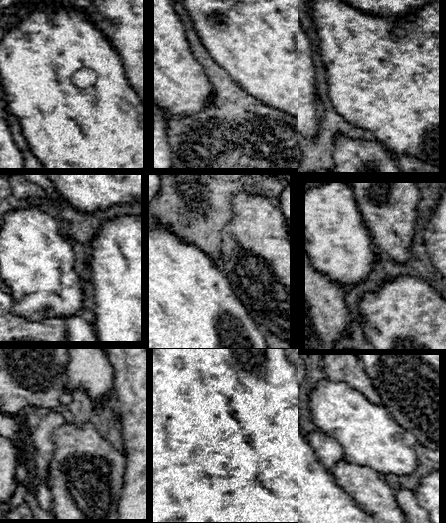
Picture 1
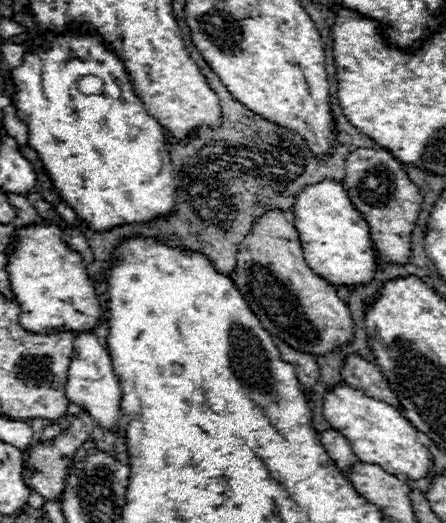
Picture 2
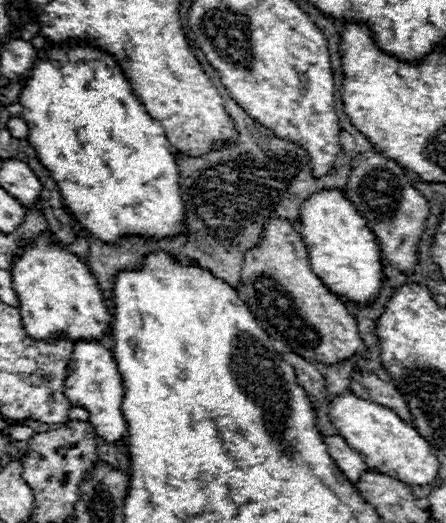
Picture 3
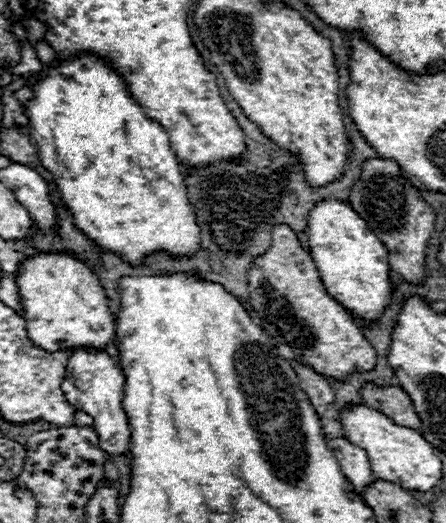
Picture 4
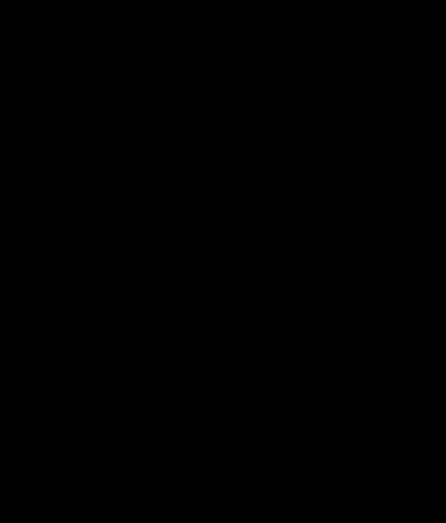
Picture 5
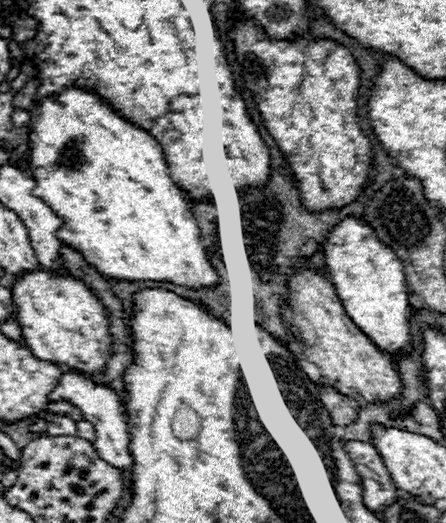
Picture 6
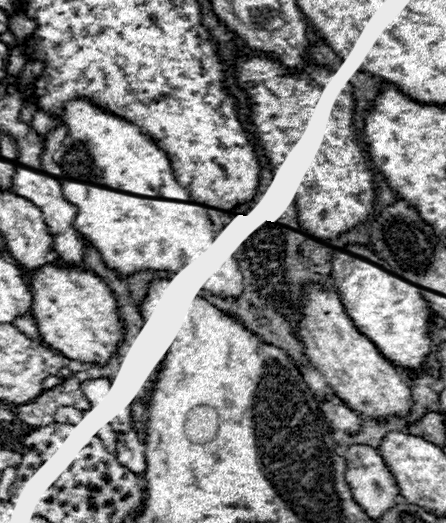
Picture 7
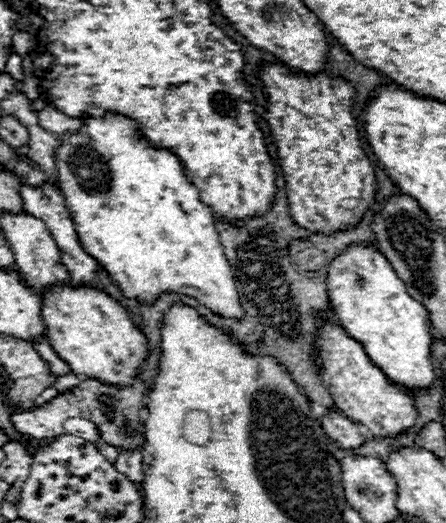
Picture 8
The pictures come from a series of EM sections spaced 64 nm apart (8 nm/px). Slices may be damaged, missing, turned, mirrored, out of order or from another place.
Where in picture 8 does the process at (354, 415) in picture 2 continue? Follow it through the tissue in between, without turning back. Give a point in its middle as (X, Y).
(426, 488)

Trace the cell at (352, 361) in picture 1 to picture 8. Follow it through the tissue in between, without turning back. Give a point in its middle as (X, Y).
(433, 438)

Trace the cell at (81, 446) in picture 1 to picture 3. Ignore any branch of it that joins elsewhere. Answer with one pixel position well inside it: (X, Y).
(100, 515)

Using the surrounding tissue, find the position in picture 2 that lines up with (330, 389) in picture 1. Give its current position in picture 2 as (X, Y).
(338, 383)

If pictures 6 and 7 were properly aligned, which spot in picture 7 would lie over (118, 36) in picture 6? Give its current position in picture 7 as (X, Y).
(115, 34)

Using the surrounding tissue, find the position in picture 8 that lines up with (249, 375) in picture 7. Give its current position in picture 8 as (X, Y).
(243, 379)

